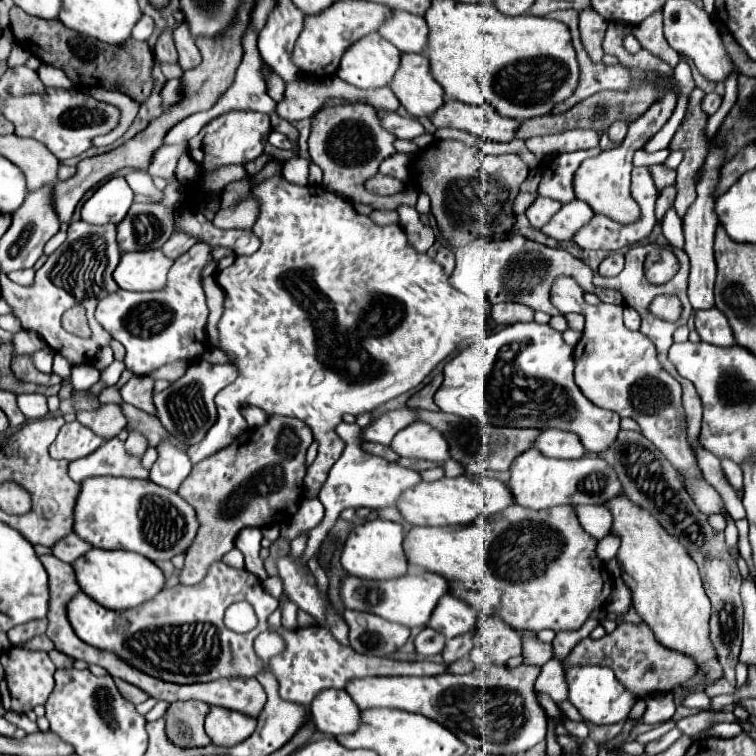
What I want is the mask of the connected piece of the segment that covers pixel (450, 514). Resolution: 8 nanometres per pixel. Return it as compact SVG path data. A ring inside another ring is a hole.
M457 476L457 478L441 478L435 482L421 482L409 488L405 496L397 502L397 510L401 512L403 520L411 526L451 526L451 524L469 524L477 516L497 514L513 504L513 496L509 488L493 478L471 478L471 476Z

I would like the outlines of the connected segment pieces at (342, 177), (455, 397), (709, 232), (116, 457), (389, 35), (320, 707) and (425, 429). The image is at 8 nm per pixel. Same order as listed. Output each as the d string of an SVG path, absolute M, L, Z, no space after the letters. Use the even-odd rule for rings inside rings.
M341 104L337 108L321 108L319 112L315 112L311 116L311 134L309 134L309 156L311 160L323 170L323 186L331 192L335 192L337 196L349 200L351 204L369 204L375 210L393 210L395 212L399 206L415 206L417 202L417 192L413 189L405 189L403 192L392 196L375 196L365 192L363 184L367 178L371 178L373 174L377 174L381 160L385 160L387 156L395 154L393 148L395 136L391 136L387 130L381 128L377 112L373 106L369 104Z
M517 322L461 350L445 364L445 380L435 402L443 412L479 420L487 426L565 430L579 436L587 452L609 448L619 432L615 412L593 406L573 380L573 346L549 324Z
M711 148L711 152L705 158L705 166L703 166L703 176L697 182L697 200L693 202L693 206L687 210L685 214L685 222L683 222L683 234L685 234L685 252L691 260L691 274L689 274L689 302L693 306L693 310L703 310L703 308L711 308L713 306L713 284L715 284L715 258L713 258L713 238L715 238L715 228L717 228L717 216L713 214L713 206L715 206L715 198L711 196L717 184L717 176L721 170L721 150Z
M119 438L109 440L97 452L75 460L69 464L69 476L75 482L81 482L91 476L127 476L127 478L149 478L149 472L141 466L139 458L133 458L125 452Z
M391 10L389 20L379 28L379 34L395 44L401 52L421 54L427 44L427 22L421 16L413 16L405 10Z
M345 690L317 692L311 702L311 716L319 732L339 736L351 734L359 728L361 712Z
M423 422L409 424L409 428L403 428L401 432L397 432L397 436L393 438L391 450L397 452L399 456L433 460L441 464L449 458L449 446L443 434Z

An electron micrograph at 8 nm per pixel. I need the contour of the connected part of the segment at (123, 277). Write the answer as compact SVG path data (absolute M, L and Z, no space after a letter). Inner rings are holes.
M161 250L123 252L113 278L123 290L161 290L165 288L171 266L173 260Z

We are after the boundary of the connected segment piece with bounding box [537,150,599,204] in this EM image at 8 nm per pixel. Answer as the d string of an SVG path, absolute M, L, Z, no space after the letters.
M579 150L569 152L553 158L549 164L541 170L541 182L539 182L539 194L553 198L561 204L571 202L575 198L573 194L573 172L581 166L581 162L589 156L595 156L599 150Z

